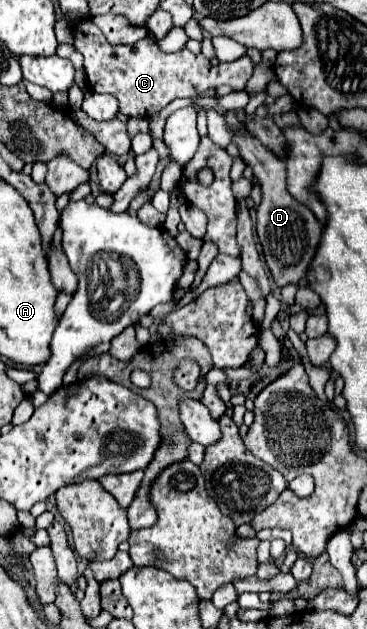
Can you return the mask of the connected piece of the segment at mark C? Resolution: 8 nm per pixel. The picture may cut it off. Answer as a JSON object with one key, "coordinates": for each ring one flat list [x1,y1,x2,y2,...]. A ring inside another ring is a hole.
{"coordinates":[[89,18,73,26,73,36,73,46,85,58,89,86,99,94,115,96,119,102,119,112,129,118,151,118,175,98,193,98,207,88,217,88,223,84,229,84,235,90,243,90,253,74,253,62,249,60,249,56,243,56,235,62,211,66,203,54,193,54,187,48,181,48,173,54,163,52,157,44,157,38,153,36,147,36,133,46,113,46]]}

